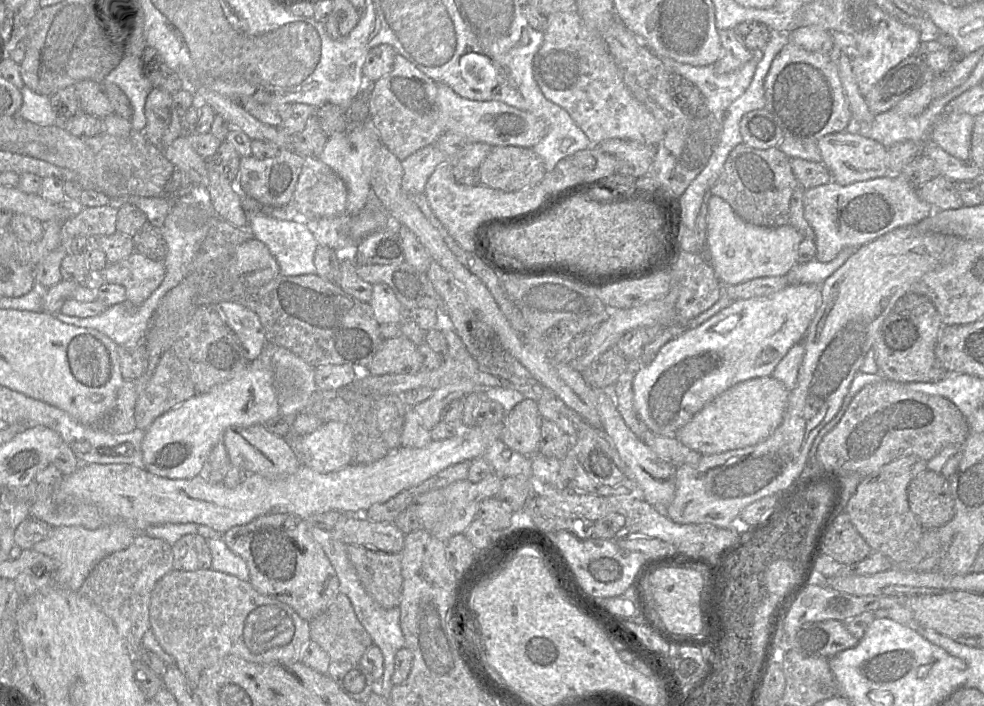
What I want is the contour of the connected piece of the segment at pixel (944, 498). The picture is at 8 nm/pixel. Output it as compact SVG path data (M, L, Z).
M925 470L907 488L910 510L924 529L938 529L954 516L955 505L947 479Z

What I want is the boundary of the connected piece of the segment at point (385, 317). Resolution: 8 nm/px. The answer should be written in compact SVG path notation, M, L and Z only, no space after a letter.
M384 283L372 286L372 296L368 301L379 324L400 323L403 307L392 289Z

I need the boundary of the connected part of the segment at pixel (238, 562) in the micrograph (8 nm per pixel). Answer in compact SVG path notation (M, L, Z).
M223 538L207 539L212 555L211 569L249 581L249 569L239 555L231 551Z

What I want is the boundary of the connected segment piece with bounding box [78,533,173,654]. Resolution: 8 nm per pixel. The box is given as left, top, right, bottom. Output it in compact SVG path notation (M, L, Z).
M139 533L128 548L103 558L85 579L78 593L112 620L133 654L142 647L142 639L150 628L149 607L153 588L172 569L172 546L162 539Z

